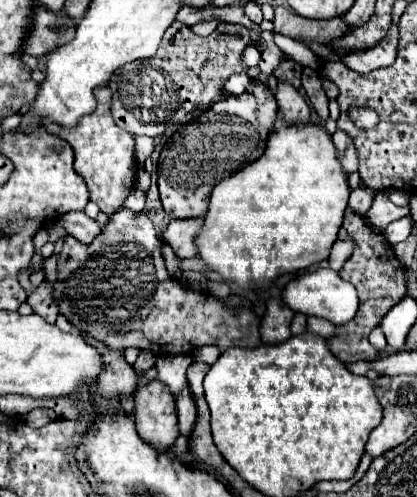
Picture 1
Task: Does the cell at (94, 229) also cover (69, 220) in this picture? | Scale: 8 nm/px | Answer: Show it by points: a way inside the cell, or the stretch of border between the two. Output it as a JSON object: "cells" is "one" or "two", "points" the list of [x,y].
{"cells":"one","points":[[83,220]]}

